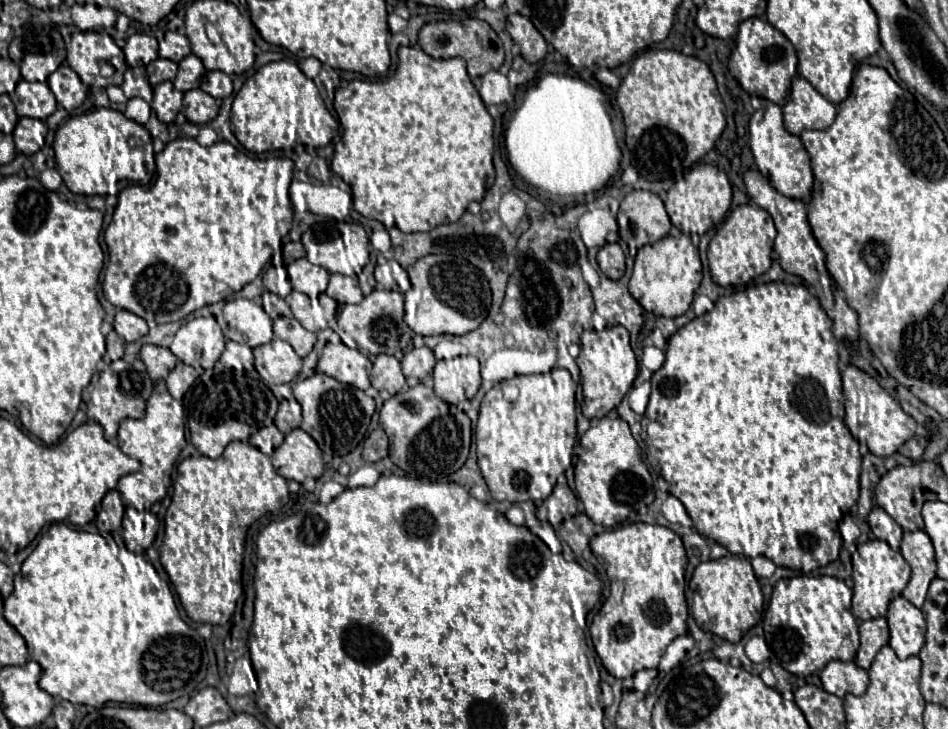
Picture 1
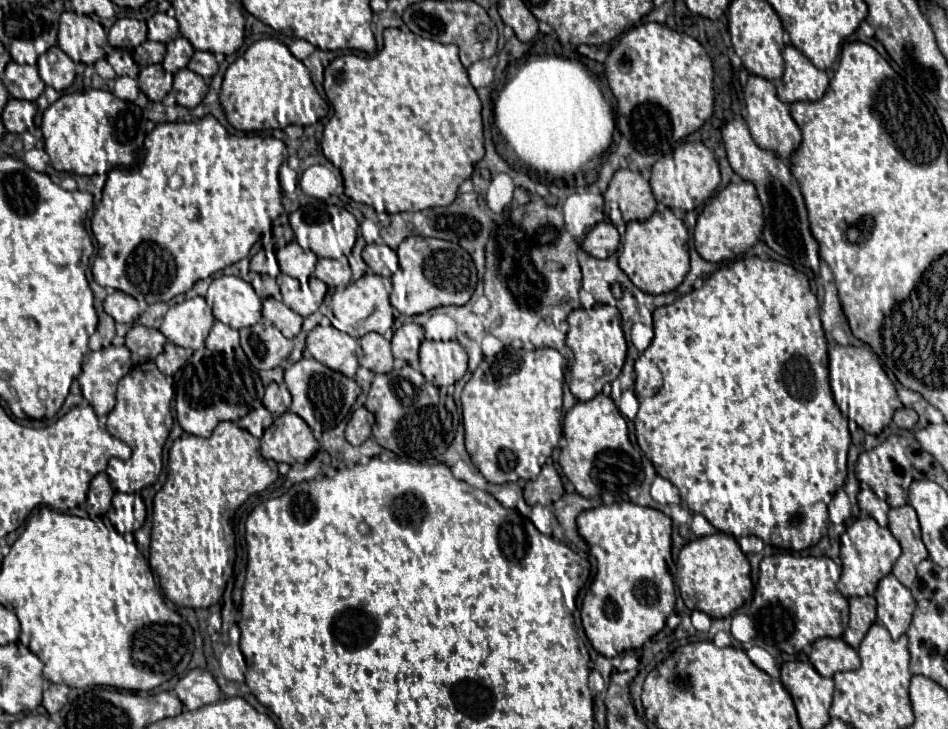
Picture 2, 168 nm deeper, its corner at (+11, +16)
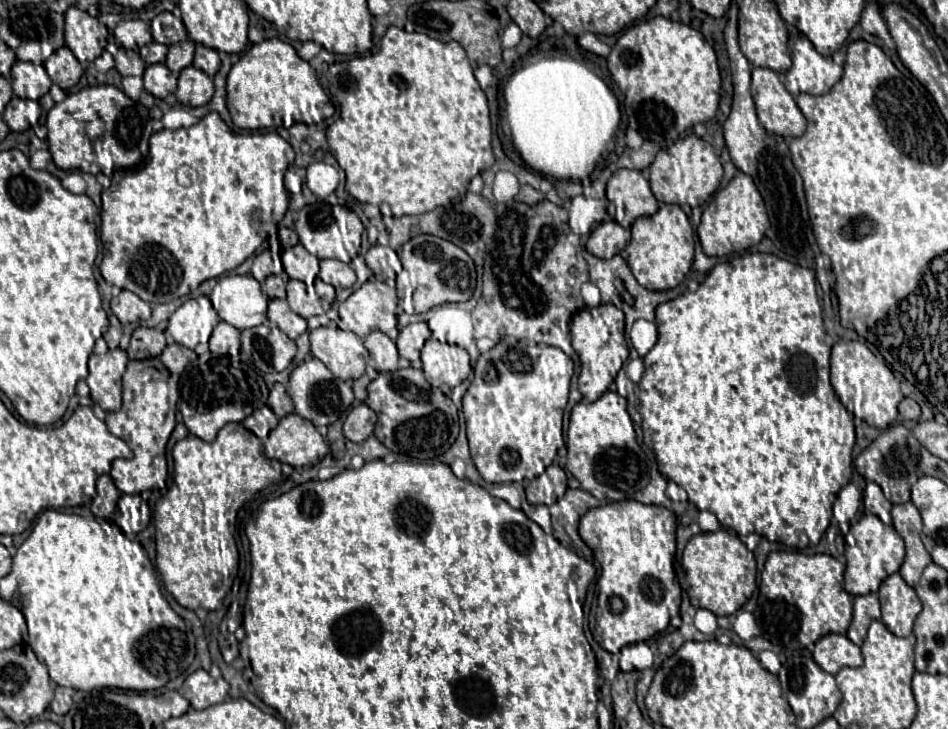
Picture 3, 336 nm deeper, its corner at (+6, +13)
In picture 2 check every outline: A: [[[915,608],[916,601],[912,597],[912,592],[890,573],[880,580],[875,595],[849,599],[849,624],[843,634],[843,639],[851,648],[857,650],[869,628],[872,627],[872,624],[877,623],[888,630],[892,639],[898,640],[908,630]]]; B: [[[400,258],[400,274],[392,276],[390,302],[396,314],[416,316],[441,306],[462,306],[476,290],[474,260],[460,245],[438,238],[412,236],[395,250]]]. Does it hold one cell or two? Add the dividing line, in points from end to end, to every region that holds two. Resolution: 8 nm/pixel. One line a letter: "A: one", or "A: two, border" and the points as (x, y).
A: two, border (874, 595), (873, 597), (876, 602), (875, 622)
B: one

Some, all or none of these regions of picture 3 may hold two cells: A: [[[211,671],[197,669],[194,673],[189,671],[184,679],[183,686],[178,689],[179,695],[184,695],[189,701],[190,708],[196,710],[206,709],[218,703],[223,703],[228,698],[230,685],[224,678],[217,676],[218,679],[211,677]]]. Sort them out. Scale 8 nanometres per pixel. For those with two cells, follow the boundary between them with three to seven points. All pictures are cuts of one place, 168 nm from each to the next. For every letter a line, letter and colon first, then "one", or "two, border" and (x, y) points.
A: one

